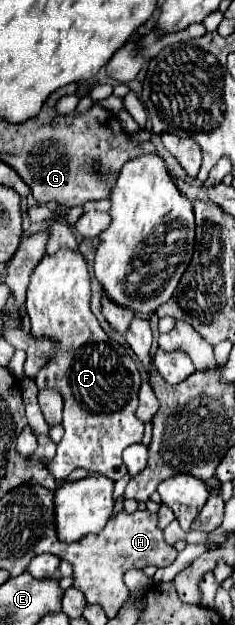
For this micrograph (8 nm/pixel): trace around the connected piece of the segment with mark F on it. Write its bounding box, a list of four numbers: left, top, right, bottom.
[25,247,143,481]

